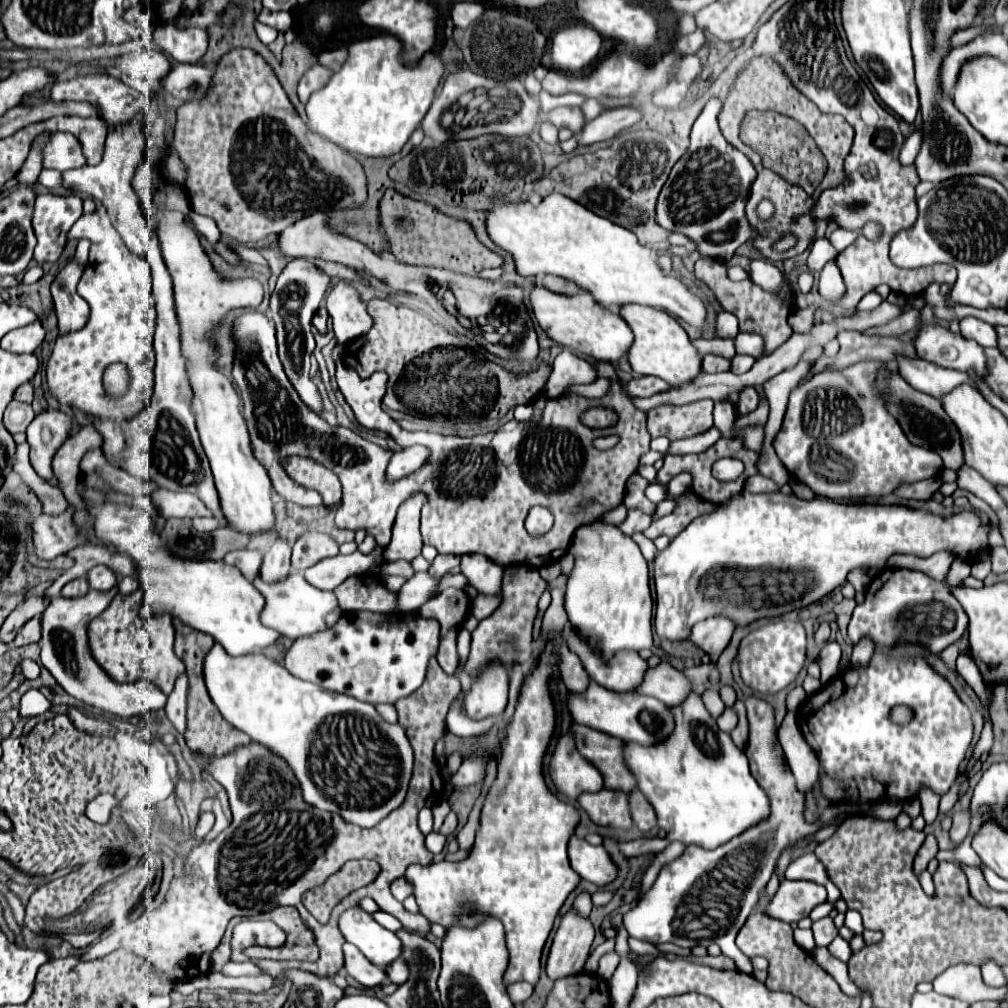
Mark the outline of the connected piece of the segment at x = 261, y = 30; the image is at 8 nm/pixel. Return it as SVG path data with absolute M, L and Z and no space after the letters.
M255 22L255 32L263 44L271 44L277 38L277 30L271 26L265 26L261 22Z

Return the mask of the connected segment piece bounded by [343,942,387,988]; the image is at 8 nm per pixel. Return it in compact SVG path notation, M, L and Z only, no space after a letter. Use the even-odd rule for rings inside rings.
M345 942L343 944L343 956L345 956L345 970L349 976L353 976L359 984L365 988L373 988L377 984L383 984L387 980L385 970L371 964L357 946Z

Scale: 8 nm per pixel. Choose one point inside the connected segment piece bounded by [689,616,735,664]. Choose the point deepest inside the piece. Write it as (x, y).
(712, 635)

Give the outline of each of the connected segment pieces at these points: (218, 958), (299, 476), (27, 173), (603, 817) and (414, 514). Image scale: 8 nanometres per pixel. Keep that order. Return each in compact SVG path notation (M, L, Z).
M234 917L230 920L229 926L227 926L227 932L225 932L221 943L214 950L211 956L211 972L221 972L223 964L229 962L229 956L231 956L231 939L233 934L233 929L235 924L238 924L242 921L241 917Z
M299 456L285 458L283 464L297 484L321 492L323 502L327 506L335 506L341 502L341 482L337 480L335 472L329 472L329 468Z
M43 132L33 141L28 157L16 176L20 184L32 185L37 182L36 180L43 169L41 148L49 140L51 134L53 133Z
M601 788L599 792L583 792L577 802L597 826L631 828L627 794L621 790Z
M417 492L409 496L397 510L397 518L393 524L393 540L385 548L385 558L389 562L395 560L413 560L421 554L423 542L419 532L419 510L427 502L427 496L423 492Z

